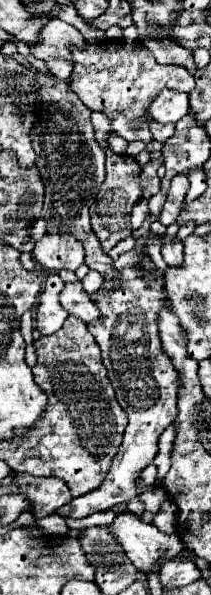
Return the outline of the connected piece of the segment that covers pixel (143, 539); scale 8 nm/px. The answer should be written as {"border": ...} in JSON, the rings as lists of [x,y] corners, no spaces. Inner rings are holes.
{"border":[[[130,512],[118,514],[110,530],[142,574],[154,572],[166,560],[175,558],[184,550],[182,540],[176,534],[162,534],[154,524],[142,522]]]}

